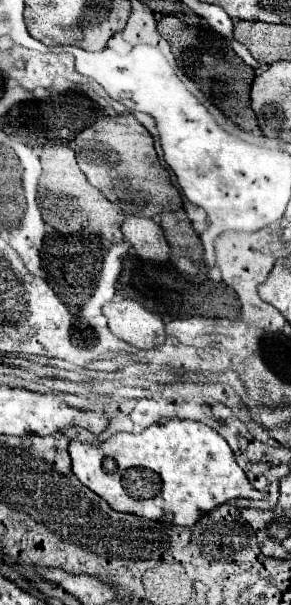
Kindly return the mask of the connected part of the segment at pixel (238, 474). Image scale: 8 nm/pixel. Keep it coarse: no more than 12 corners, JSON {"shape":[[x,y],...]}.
{"shape":[[201,421],[71,441],[111,509],[191,527],[263,499]]}

